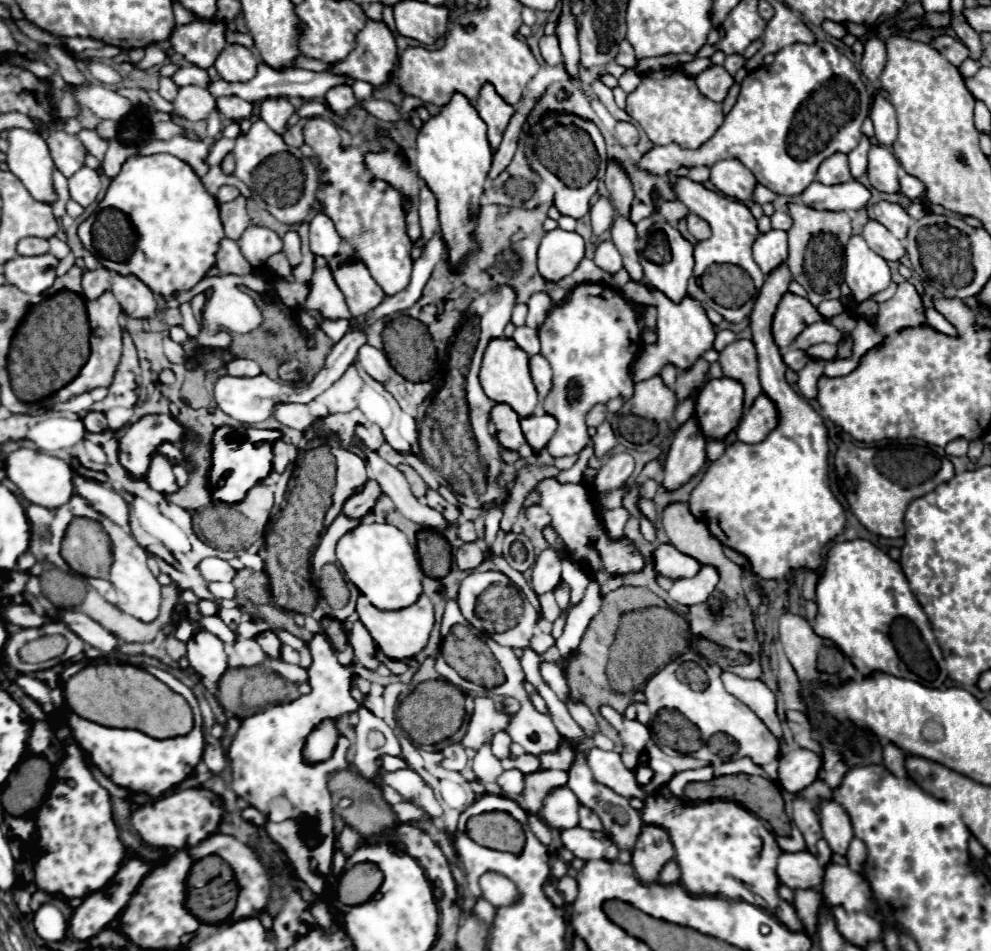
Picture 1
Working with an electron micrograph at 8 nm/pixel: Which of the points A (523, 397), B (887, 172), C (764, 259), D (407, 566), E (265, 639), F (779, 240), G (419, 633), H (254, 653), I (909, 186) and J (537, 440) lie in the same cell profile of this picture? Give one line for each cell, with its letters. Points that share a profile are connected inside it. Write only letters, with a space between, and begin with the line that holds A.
A
B
C F
D
E
G
H
I
J

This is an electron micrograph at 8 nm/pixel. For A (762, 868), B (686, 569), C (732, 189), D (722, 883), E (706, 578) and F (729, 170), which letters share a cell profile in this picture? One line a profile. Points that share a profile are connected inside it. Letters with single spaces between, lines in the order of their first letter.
A D
B
C F
E

